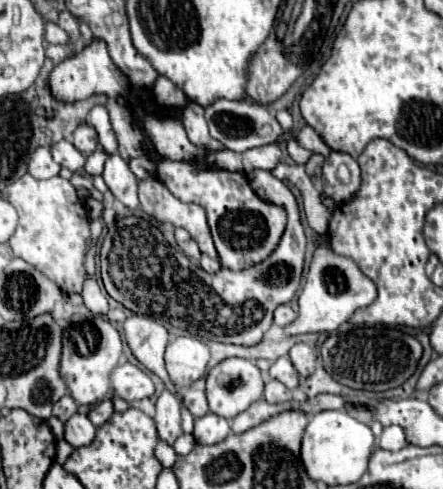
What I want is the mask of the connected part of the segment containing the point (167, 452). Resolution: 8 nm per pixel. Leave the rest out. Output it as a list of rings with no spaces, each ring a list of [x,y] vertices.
[[[158,441],[156,459],[162,463],[162,467],[172,467],[176,461],[176,451],[170,445],[166,445],[166,441]]]

